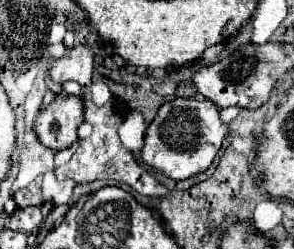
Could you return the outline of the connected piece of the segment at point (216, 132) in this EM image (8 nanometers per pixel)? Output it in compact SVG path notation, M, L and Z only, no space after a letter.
M174 99L160 107L156 119L148 125L148 139L144 137L142 159L150 167L162 171L174 181L190 179L204 173L216 157L224 137L228 135L226 123L220 121L218 107L208 99Z

